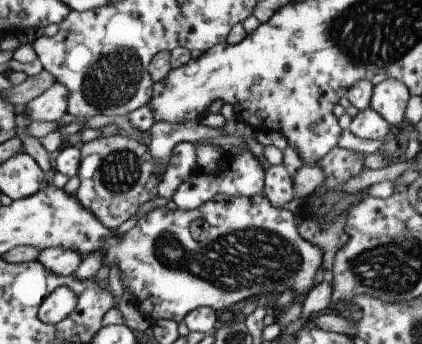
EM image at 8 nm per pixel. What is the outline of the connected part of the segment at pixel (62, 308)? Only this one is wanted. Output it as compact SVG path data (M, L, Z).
M59 286L39 304L36 311L37 319L44 324L55 325L73 311L75 304L75 294L69 288Z

